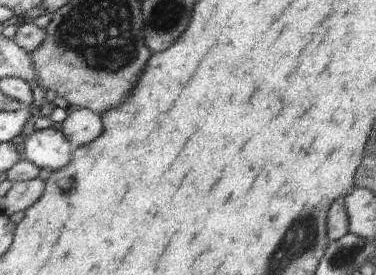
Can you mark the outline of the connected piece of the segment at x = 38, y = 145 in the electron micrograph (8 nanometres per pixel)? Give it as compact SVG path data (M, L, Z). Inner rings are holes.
M58 126L36 130L26 140L18 139L18 143L20 148L24 148L27 159L42 169L43 172L64 169L72 161L74 147L64 137L64 134L58 131Z

